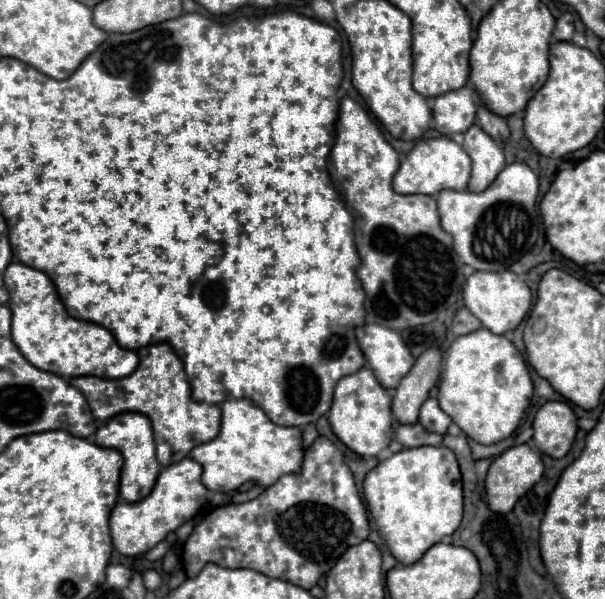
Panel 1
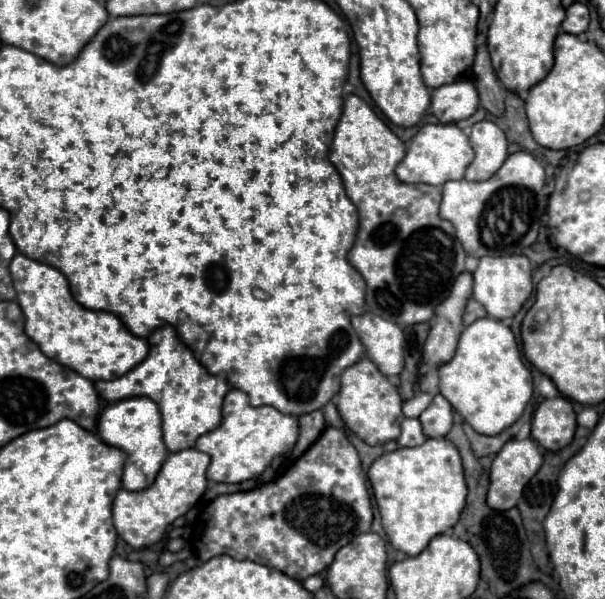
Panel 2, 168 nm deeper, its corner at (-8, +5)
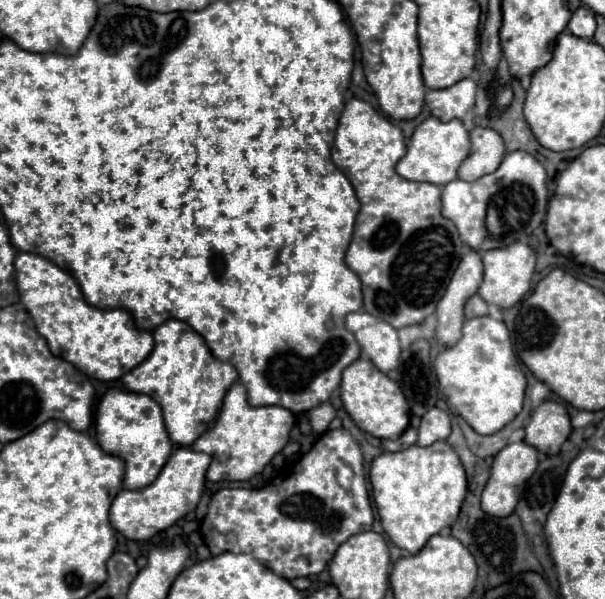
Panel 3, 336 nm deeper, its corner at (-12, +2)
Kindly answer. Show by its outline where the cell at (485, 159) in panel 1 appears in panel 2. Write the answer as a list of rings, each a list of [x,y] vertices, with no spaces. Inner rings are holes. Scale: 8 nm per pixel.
[[[480,121],[470,129],[470,143],[476,151],[474,161],[466,169],[466,179],[488,179],[508,157],[508,141],[494,121]]]

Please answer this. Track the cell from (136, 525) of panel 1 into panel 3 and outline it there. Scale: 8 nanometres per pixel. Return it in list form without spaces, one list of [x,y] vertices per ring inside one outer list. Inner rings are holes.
[[[178,448],[164,464],[158,478],[140,490],[122,488],[110,506],[110,524],[128,540],[150,540],[154,534],[170,528],[182,516],[192,512],[202,496],[206,470],[212,458],[192,448]]]

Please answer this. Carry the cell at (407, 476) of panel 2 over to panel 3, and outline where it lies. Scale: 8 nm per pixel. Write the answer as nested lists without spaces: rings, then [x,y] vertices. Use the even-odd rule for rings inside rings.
[[[434,442],[426,448],[414,444],[400,452],[382,452],[372,460],[370,484],[384,532],[398,548],[410,554],[420,552],[430,536],[452,526],[466,496],[466,474],[448,442]]]

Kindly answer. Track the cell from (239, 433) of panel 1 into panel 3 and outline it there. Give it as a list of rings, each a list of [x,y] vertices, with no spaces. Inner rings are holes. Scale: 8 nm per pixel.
[[[234,382],[224,396],[222,410],[212,428],[208,428],[196,442],[192,450],[212,456],[212,464],[206,472],[206,480],[250,480],[258,476],[264,466],[286,446],[290,430],[294,426],[294,414],[282,406],[260,406],[254,408],[246,400],[246,388],[240,382]]]

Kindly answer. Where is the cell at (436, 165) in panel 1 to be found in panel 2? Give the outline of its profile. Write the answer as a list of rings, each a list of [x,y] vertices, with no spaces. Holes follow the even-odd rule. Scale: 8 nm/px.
[[[422,125],[416,137],[412,139],[406,157],[396,167],[396,175],[404,183],[426,183],[426,185],[444,185],[448,179],[464,179],[466,167],[472,163],[474,151],[464,135],[464,131],[456,125]]]

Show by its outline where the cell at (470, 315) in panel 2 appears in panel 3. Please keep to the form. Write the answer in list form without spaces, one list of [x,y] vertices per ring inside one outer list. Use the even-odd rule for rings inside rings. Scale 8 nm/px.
[[[478,294],[470,296],[464,306],[464,316],[474,318],[474,316],[486,316],[486,314],[488,314],[488,304]]]

